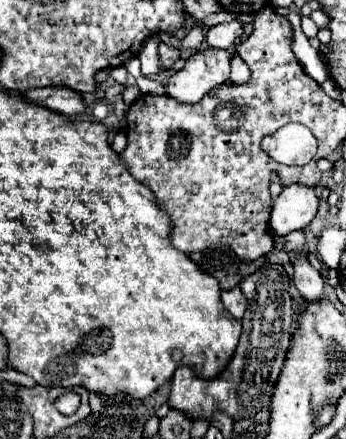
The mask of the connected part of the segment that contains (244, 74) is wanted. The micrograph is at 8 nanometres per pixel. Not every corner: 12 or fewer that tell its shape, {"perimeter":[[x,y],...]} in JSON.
{"perimeter":[[241,56],[231,58],[231,82],[241,84],[249,78],[249,68]]}

